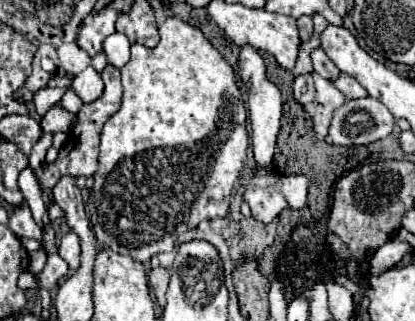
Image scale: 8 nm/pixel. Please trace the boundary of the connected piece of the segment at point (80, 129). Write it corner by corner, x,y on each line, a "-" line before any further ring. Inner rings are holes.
107,64
105,70
101,72
101,78
105,82
105,92
101,98
97,98
95,102
91,104
85,104
79,114
77,114
77,122
75,122
74,127
71,130
69,137
69,143
64,145
64,148
61,148
59,151
59,156
57,160
52,164
44,164
40,169
40,172
37,172
37,178
40,182
40,185
47,190
53,190
53,186
57,184
57,180
65,174
69,176
93,176
97,172
97,156
99,156
99,136
101,136
101,128
103,124
119,110
121,106
121,74
115,66

